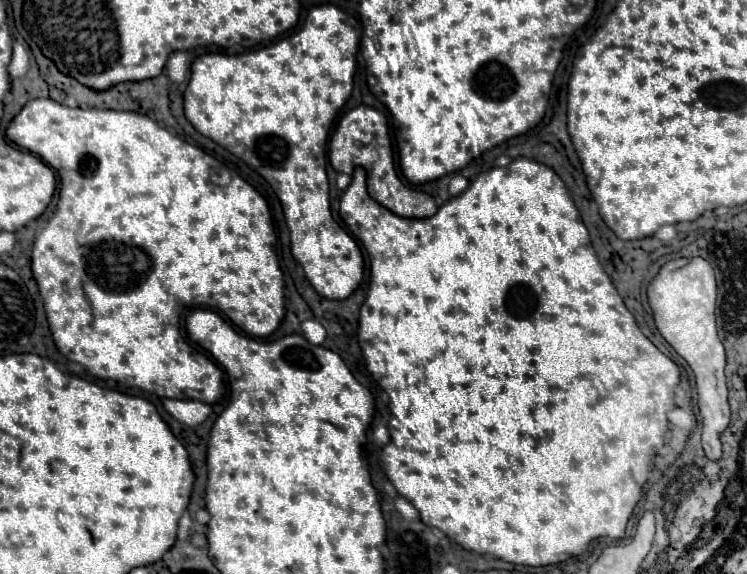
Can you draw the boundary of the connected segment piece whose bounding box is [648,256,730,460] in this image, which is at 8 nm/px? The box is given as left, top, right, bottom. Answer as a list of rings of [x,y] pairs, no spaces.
[[[676,258],[666,262],[658,276],[648,286],[648,302],[654,314],[654,322],[664,340],[688,362],[694,372],[698,390],[698,408],[702,416],[702,446],[708,458],[718,460],[722,456],[720,434],[728,428],[730,406],[726,386],[726,354],[716,330],[716,276],[714,268],[704,258]]]

